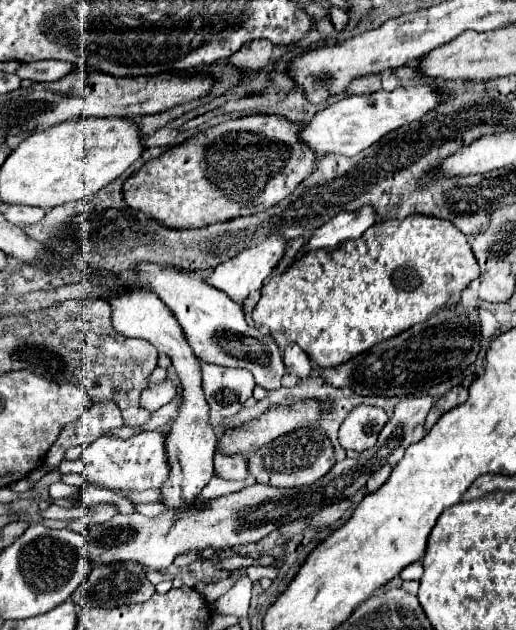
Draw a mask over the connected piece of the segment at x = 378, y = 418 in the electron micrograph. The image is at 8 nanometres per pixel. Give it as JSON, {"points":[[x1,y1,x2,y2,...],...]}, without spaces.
{"points":[[356,406,338,430,338,440,344,450,364,452,376,446,376,436,388,422,388,414,376,406]]}

